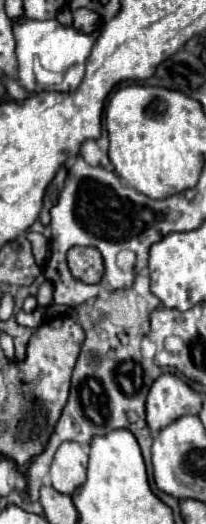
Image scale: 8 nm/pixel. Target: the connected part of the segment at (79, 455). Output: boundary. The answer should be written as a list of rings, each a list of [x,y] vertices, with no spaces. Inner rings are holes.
[[[63,442],[51,464],[51,484],[63,494],[73,494],[85,482],[87,450],[77,442]]]

